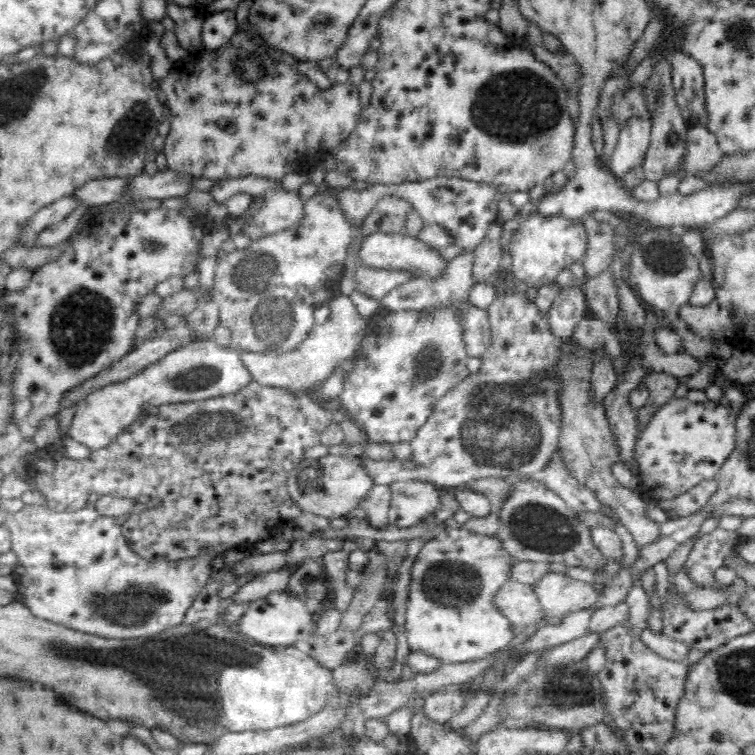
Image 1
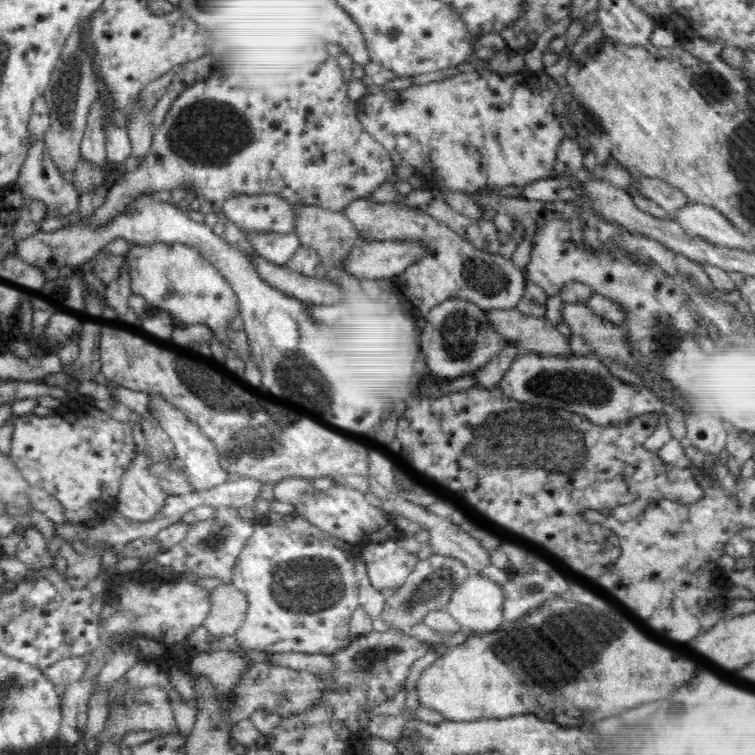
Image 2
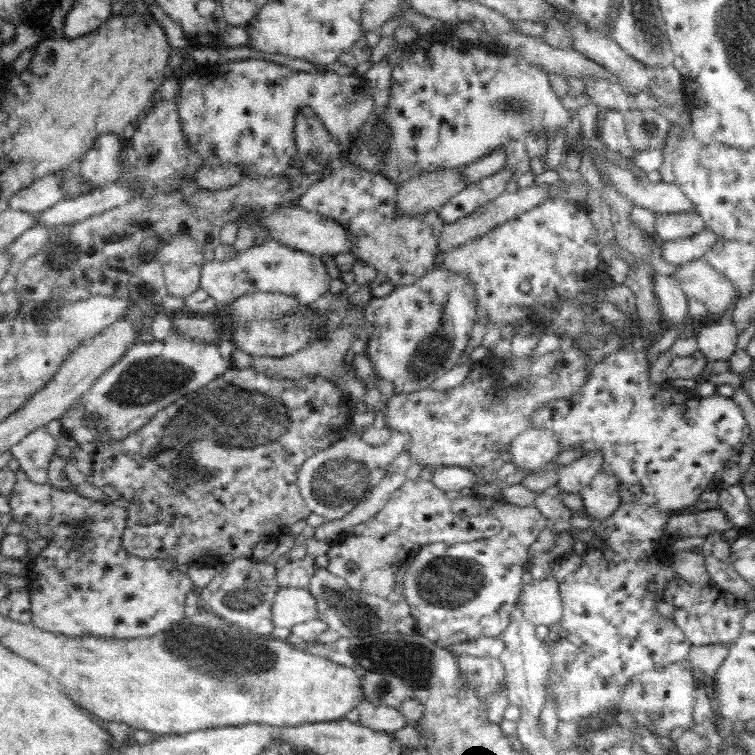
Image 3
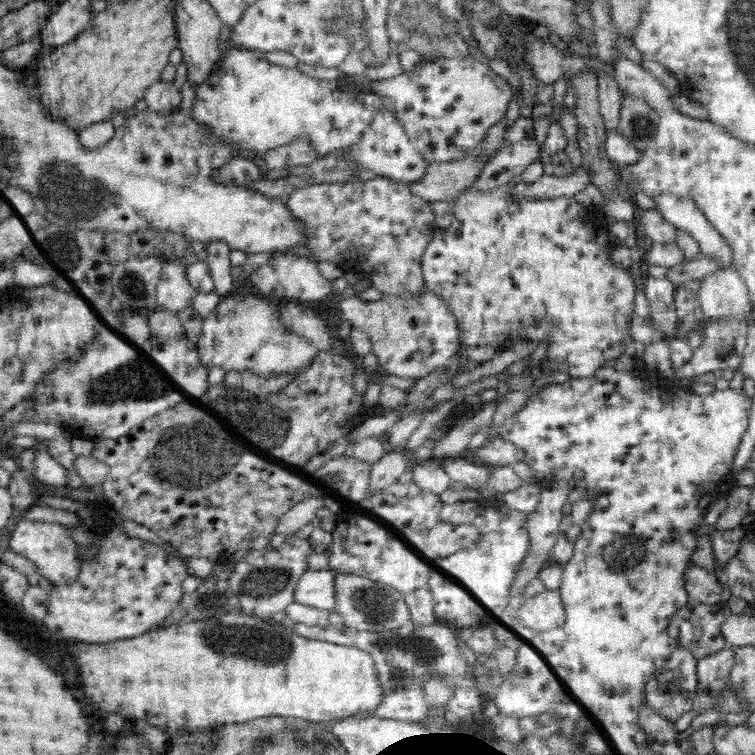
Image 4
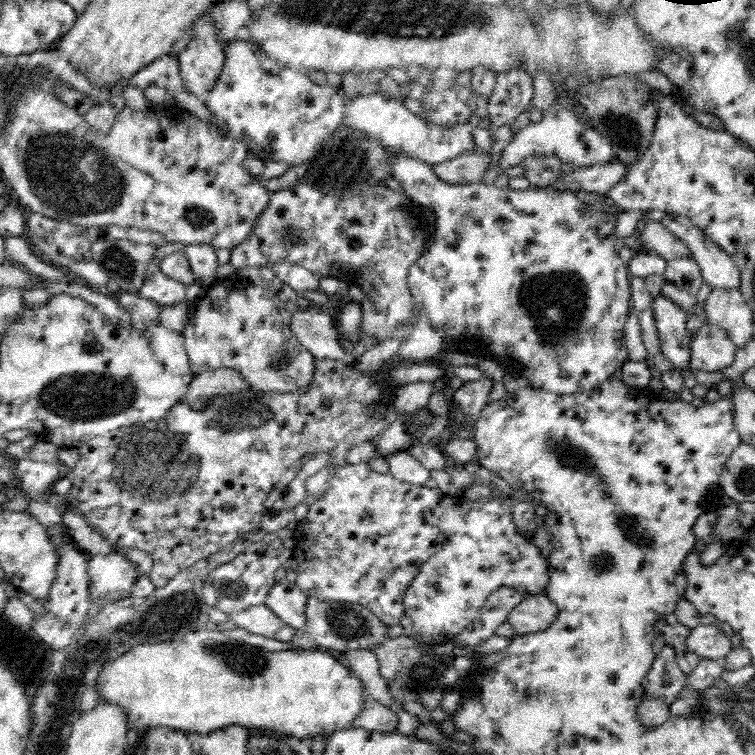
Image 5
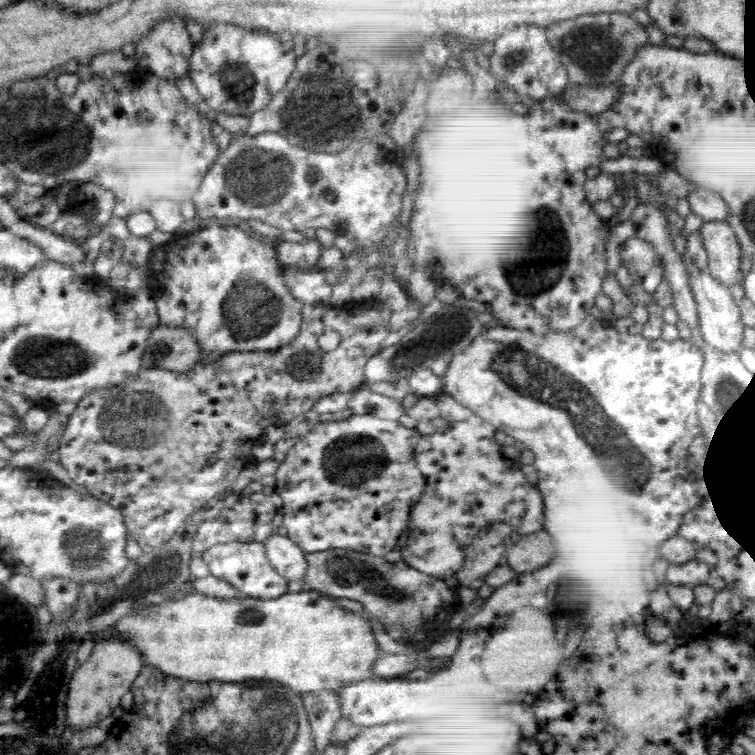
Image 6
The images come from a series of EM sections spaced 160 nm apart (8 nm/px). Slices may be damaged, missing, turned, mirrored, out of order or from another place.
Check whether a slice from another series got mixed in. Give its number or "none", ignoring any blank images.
none

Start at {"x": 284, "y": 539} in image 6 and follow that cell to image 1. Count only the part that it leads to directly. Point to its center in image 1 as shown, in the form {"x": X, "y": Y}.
{"x": 281, "y": 619}

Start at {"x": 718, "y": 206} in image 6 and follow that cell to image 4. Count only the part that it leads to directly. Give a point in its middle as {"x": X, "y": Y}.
{"x": 681, "y": 213}

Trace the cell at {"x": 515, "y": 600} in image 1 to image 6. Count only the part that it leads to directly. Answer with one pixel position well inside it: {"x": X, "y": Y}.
{"x": 533, "y": 553}

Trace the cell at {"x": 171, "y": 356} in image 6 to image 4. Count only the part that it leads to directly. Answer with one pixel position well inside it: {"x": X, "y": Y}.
{"x": 260, "y": 386}

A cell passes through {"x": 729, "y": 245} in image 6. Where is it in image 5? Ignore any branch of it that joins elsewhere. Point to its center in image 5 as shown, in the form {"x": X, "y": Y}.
{"x": 727, "y": 309}

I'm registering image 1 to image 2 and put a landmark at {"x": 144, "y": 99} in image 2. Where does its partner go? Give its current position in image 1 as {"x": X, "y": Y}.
{"x": 580, "y": 73}

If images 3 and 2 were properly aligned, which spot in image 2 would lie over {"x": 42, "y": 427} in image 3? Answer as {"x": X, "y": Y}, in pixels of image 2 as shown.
{"x": 698, "y": 428}

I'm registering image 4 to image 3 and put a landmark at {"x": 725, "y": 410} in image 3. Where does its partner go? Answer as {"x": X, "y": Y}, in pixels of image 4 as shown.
{"x": 722, "y": 413}

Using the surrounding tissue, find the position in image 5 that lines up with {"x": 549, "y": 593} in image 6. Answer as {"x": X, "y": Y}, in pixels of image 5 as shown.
{"x": 558, "y": 656}

